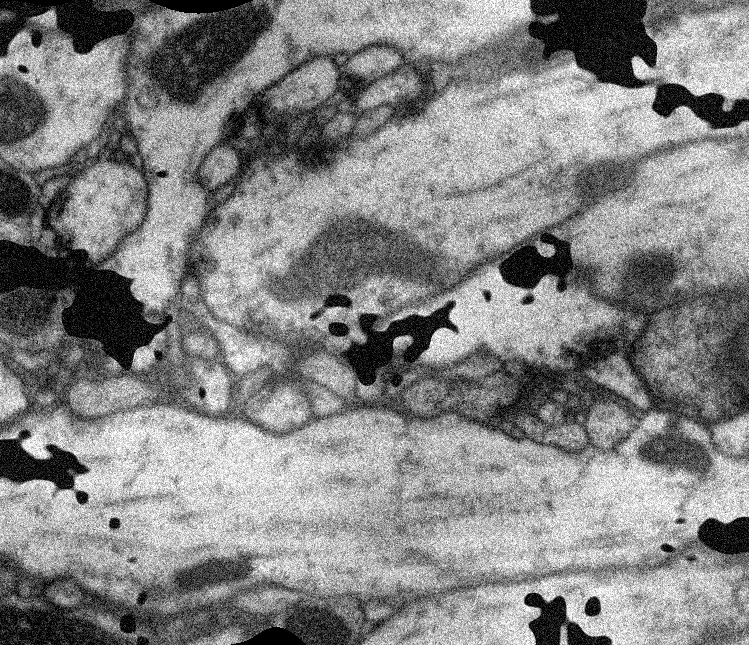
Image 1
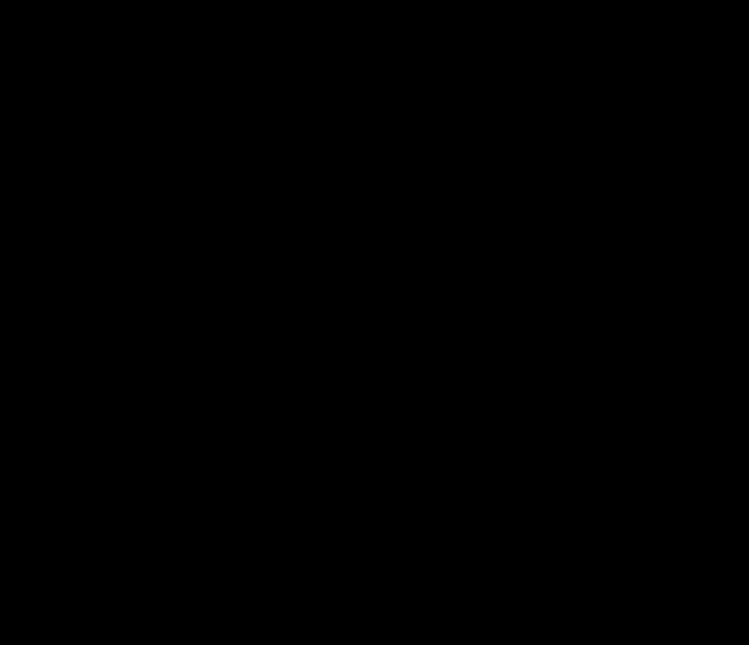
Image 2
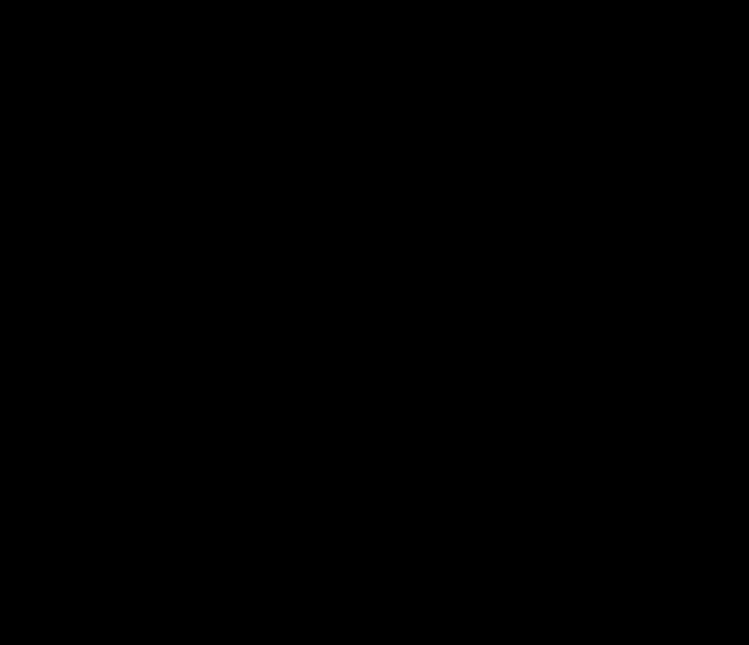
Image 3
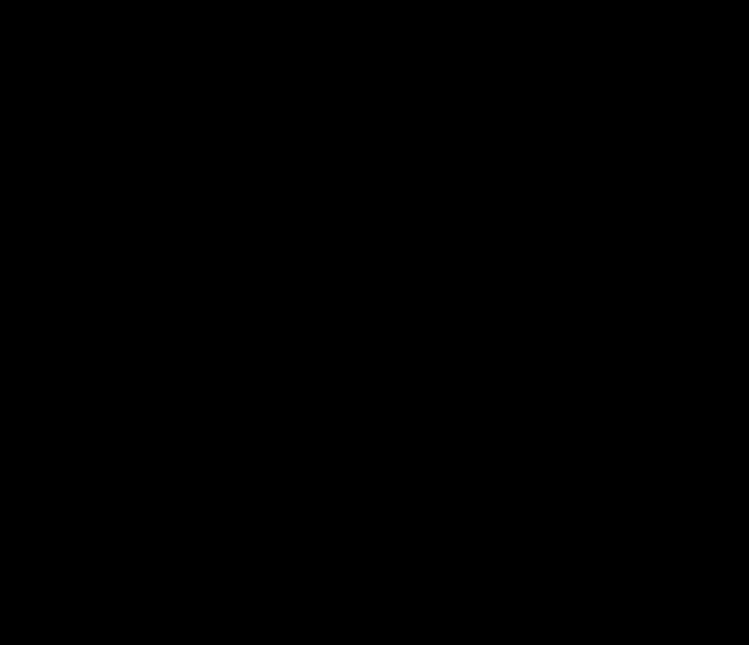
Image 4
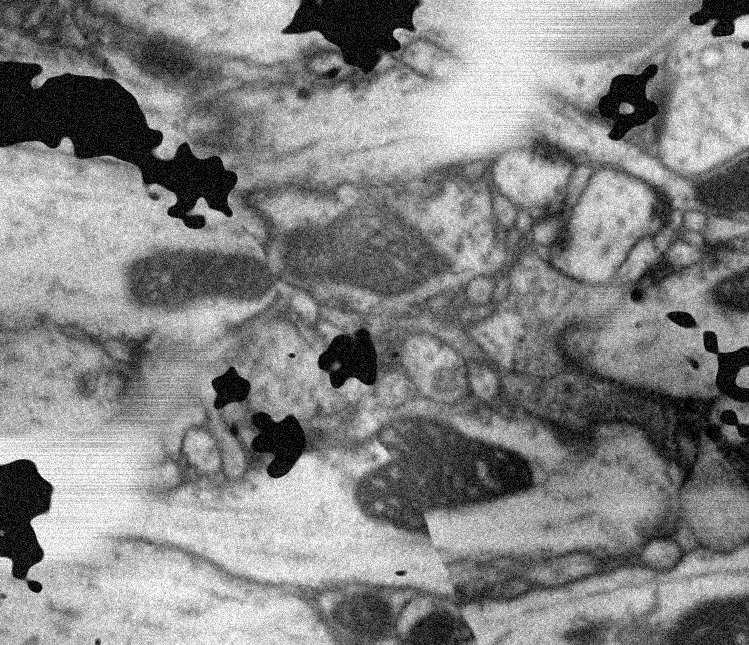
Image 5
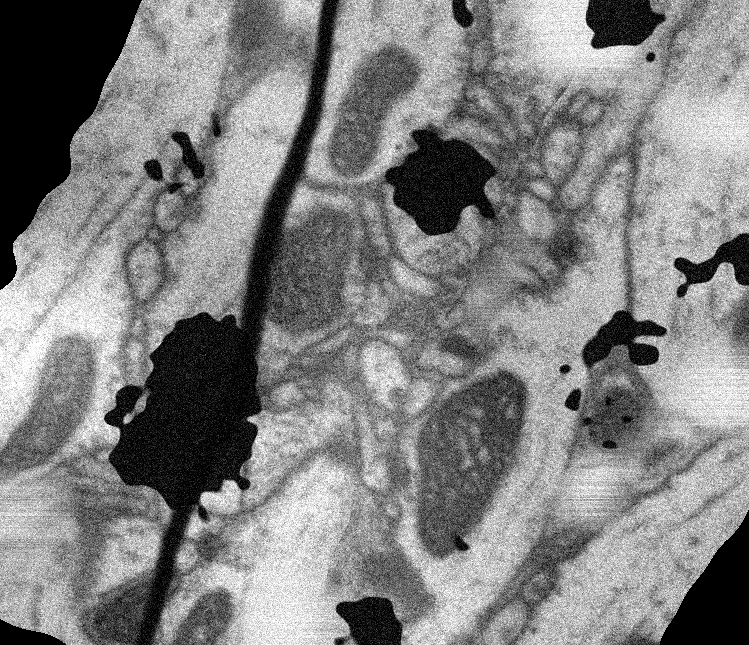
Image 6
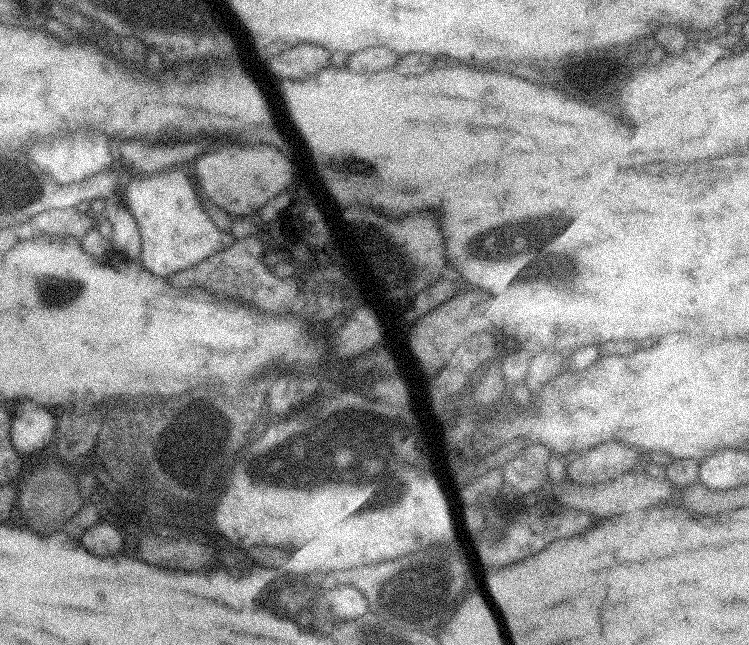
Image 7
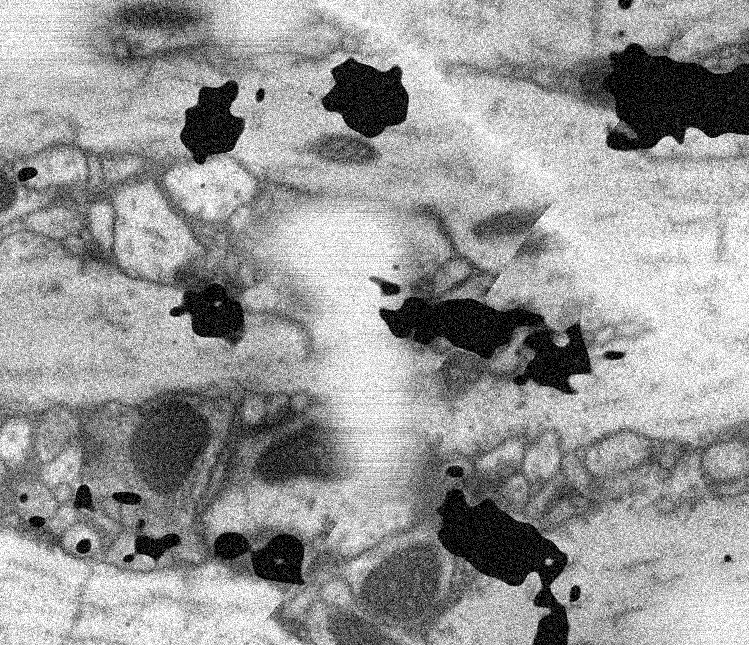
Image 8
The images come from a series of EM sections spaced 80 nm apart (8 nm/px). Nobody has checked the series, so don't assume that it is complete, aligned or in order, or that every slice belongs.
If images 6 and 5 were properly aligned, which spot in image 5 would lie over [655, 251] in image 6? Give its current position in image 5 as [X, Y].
[184, 575]

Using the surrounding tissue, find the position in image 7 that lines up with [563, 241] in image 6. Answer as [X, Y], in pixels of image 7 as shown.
[514, 497]

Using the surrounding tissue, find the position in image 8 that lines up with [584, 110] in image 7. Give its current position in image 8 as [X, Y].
[595, 115]

